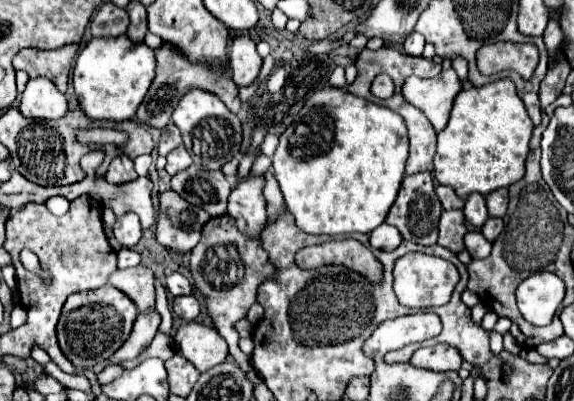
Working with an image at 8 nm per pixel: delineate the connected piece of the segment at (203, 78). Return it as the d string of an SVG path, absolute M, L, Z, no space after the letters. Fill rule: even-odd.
M162 41L162 45L158 49L154 49L154 53L156 53L156 77L154 77L142 105L138 107L138 113L136 113L136 117L142 123L150 123L152 127L164 129L168 125L170 115L176 109L178 101L192 89L202 89L202 91L214 93L226 103L226 107L232 113L240 113L242 101L238 99L238 87L232 81L232 73L230 73L228 65L222 69L214 69L212 65L206 65L206 63L192 63L178 49L174 49L168 41Z

